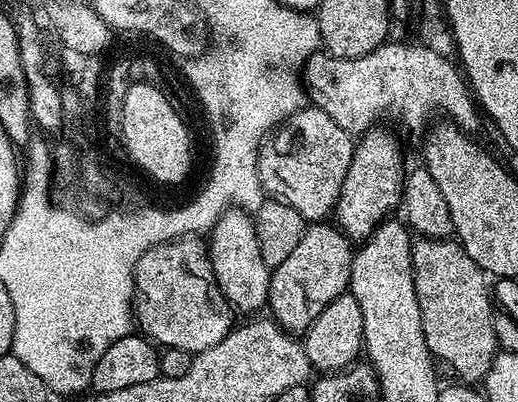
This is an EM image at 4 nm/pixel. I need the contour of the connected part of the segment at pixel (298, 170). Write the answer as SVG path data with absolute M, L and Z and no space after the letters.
M315 106L299 108L293 116L277 124L261 144L258 158L260 184L269 197L279 198L284 203L294 206L294 210L302 214L305 222L323 221L327 217L324 215L327 212L329 215L339 200L346 172L350 169L353 147L353 137L346 130L342 130L342 126L338 126L338 122L330 118L330 114Z

